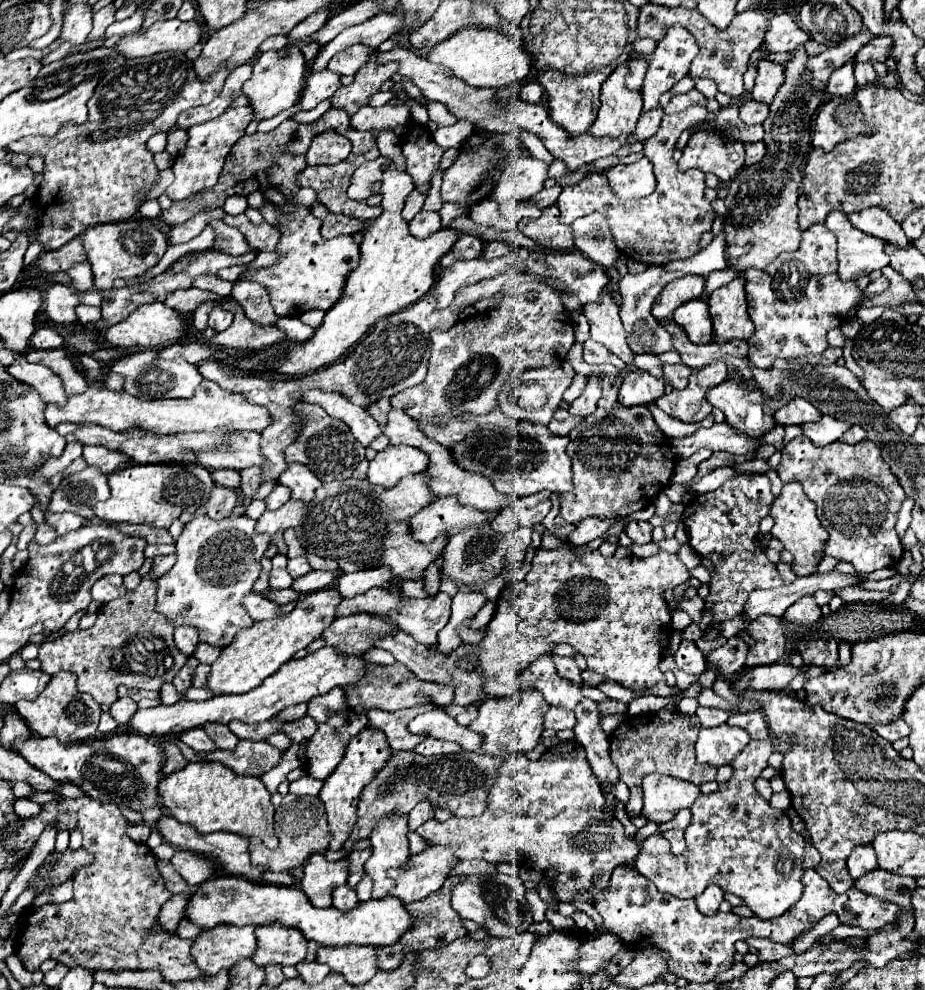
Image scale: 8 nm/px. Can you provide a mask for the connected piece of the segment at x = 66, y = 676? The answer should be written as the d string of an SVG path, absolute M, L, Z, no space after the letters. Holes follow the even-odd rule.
M56 673L52 675L50 683L46 689L30 703L16 703L14 705L18 715L26 719L28 727L32 733L40 737L58 737L62 743L76 743L76 741L86 741L96 735L98 721L102 715L100 705L92 699L88 693L80 693L76 687L76 675L72 673ZM70 737L70 739L68 739Z

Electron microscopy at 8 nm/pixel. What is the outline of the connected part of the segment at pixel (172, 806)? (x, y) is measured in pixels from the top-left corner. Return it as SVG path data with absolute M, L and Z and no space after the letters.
M188 763L158 783L158 795L172 817L196 827L200 833L228 831L242 837L260 837L270 849L278 845L278 837L274 835L274 805L270 803L272 795L258 777L236 775L220 763Z

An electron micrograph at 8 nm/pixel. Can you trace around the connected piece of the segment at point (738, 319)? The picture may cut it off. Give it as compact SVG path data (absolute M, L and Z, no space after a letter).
M736 277L728 285L716 289L708 297L712 335L716 343L726 343L732 339L748 341L752 337L752 323L746 313L744 277Z

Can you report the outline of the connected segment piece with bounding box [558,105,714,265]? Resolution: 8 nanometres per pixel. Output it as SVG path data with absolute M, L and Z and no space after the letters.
M690 105L680 113L664 115L662 125L650 139L644 141L644 155L654 163L656 173L656 189L644 199L620 201L612 195L608 187L608 179L604 173L590 173L578 185L568 185L558 197L560 223L572 225L576 219L588 213L602 213L608 219L612 237L616 247L628 257L642 261L646 265L662 265L674 259L686 259L698 253L698 241L704 231L710 231L714 221L714 211L710 203L704 199L704 173L698 169L690 169L682 173L678 163L672 159L674 145L682 131L694 131L694 125L708 117L708 109L700 105Z

